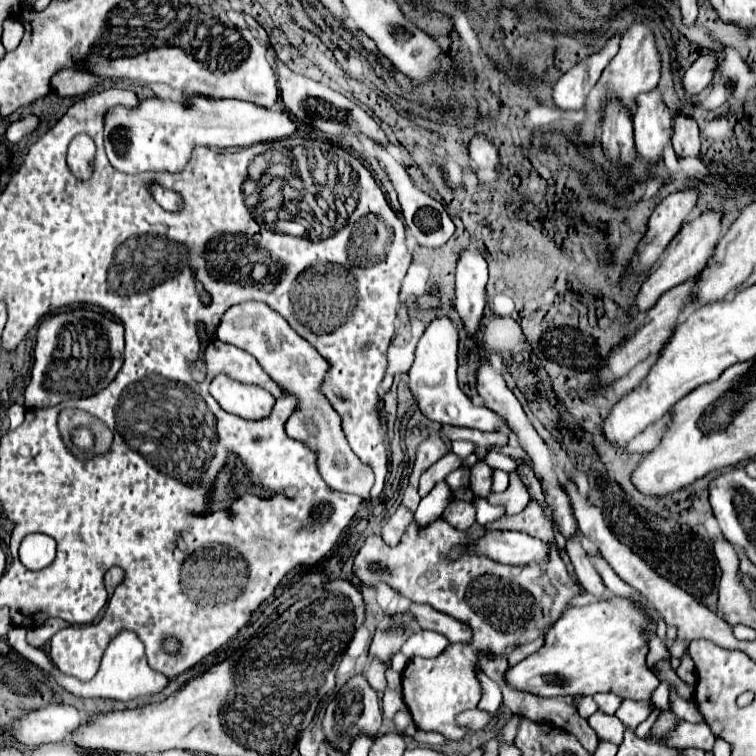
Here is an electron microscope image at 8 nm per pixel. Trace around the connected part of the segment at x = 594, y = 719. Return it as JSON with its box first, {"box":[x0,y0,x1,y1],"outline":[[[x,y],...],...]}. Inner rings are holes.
{"box":[587,711,625,745],"outline":[[[597,711],[587,721],[589,721],[591,729],[597,733],[599,739],[611,741],[611,743],[617,743],[617,745],[621,743],[625,727],[623,727],[623,723],[619,723],[619,719],[615,719],[615,715],[607,715],[603,711]]]}

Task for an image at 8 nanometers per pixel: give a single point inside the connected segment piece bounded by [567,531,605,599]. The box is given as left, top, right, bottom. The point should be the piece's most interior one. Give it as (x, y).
(588, 578)

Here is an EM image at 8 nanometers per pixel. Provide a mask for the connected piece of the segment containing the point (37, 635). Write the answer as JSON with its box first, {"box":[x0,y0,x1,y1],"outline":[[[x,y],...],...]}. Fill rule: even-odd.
{"box":[27,619,69,647],"outline":[[[47,619],[41,627],[31,627],[31,629],[29,629],[27,641],[29,641],[29,645],[33,645],[33,647],[41,647],[41,645],[45,645],[57,631],[65,629],[67,625],[69,625],[69,623],[63,621],[63,619]]]}

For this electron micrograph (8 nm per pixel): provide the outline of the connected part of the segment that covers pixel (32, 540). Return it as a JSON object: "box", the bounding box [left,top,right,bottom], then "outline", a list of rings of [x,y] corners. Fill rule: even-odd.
{"box":[19,533,55,571],"outline":[[[41,533],[27,535],[19,547],[19,559],[27,569],[33,571],[49,567],[49,563],[55,559],[55,541]]]}

